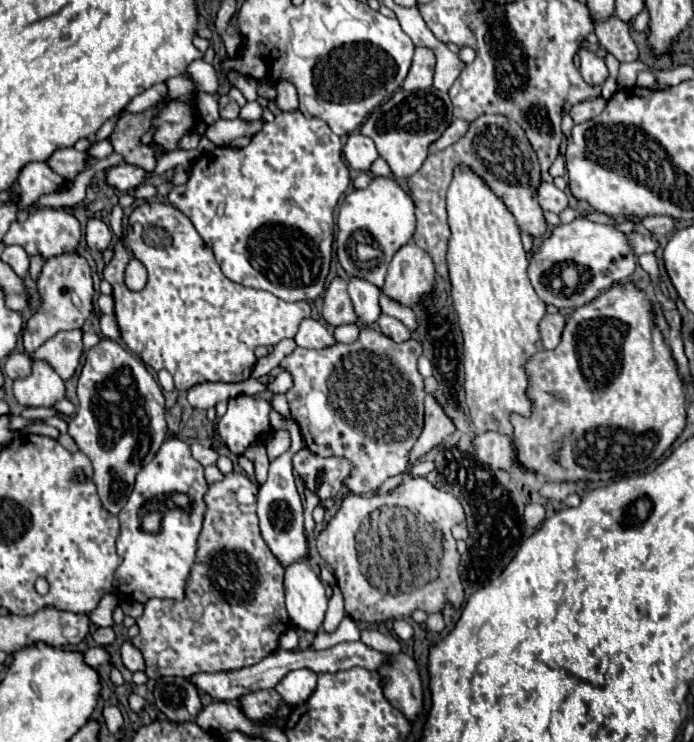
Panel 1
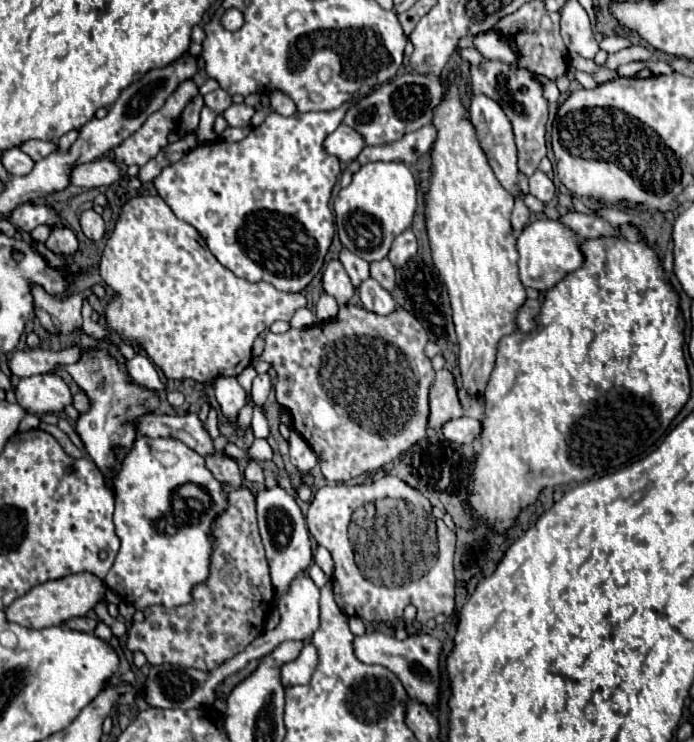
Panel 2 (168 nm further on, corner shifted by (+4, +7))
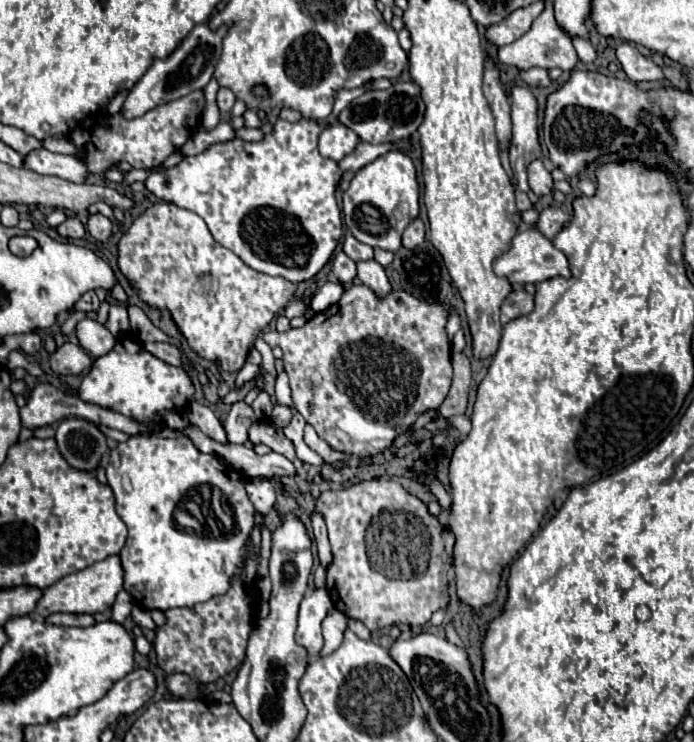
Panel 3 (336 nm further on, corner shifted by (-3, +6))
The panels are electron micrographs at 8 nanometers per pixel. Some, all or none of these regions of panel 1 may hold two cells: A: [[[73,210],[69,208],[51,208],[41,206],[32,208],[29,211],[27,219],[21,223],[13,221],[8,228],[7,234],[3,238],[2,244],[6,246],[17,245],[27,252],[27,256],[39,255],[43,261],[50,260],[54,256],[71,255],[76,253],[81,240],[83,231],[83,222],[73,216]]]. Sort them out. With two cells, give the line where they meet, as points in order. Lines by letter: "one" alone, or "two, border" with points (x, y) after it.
A: one

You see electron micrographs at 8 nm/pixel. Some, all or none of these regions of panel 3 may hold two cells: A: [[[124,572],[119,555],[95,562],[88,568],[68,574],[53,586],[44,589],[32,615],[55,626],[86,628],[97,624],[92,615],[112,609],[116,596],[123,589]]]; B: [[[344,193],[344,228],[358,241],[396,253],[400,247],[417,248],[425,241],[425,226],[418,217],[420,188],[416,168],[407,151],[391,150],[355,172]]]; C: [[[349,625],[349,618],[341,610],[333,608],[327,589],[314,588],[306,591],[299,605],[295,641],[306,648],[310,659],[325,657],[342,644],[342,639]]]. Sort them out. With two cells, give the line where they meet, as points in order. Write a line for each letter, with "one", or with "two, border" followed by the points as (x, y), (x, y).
A: two, border (91, 615), (89, 613), (56, 612), (44, 618)
B: two, border (418, 218), (416, 217), (403, 230), (400, 238), (401, 246)
C: two, border (332, 607), (321, 622), (322, 646), (318, 653), (319, 656)

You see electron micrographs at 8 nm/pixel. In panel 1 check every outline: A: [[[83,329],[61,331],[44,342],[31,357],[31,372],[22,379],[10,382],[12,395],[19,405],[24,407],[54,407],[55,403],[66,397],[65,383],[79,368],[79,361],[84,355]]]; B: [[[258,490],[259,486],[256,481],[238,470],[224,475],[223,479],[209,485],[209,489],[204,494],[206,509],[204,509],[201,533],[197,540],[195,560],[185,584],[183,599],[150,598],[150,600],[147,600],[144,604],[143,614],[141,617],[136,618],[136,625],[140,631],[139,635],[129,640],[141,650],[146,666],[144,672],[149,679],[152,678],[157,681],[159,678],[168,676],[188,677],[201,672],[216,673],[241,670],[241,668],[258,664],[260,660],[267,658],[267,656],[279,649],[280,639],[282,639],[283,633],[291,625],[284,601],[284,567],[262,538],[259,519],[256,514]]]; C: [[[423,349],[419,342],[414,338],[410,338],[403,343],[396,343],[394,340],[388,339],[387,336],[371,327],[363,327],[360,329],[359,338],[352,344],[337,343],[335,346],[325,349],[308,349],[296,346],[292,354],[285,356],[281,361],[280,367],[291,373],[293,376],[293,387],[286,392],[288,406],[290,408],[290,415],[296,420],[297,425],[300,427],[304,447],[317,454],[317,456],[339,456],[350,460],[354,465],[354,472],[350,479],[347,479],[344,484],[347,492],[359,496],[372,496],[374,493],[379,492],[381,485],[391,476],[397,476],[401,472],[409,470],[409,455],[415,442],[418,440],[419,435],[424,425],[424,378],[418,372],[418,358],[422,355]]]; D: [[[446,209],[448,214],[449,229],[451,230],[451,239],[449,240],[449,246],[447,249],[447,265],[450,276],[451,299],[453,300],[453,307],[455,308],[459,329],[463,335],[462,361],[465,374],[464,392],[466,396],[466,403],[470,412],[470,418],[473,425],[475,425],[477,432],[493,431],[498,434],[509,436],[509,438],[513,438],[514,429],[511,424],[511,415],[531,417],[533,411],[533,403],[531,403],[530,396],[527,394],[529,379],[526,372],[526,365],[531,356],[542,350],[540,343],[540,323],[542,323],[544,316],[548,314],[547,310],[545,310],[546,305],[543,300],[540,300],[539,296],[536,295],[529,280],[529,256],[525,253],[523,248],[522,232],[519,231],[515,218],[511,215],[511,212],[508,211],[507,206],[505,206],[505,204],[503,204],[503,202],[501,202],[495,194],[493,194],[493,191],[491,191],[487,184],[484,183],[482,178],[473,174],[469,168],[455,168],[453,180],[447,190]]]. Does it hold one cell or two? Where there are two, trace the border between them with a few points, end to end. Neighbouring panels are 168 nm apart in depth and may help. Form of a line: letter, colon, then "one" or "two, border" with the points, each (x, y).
A: two, border (33, 354), (35, 358), (44, 359), (63, 381)
B: one
C: one
D: one

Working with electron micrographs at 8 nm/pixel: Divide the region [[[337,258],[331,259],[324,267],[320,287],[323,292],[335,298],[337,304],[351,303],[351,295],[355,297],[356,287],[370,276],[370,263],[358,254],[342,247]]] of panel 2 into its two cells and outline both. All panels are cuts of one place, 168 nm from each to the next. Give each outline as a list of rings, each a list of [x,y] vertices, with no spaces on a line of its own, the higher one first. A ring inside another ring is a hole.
[[[342,248],[338,259],[343,264],[344,269],[346,269],[355,288],[359,287],[360,282],[363,282],[364,279],[370,276],[370,263],[364,261],[358,254],[352,253],[350,249]]]
[[[338,257],[331,259],[325,265],[322,275],[320,287],[325,287],[322,291],[335,298],[337,304],[345,305],[353,301],[351,295],[355,297],[356,288]]]

